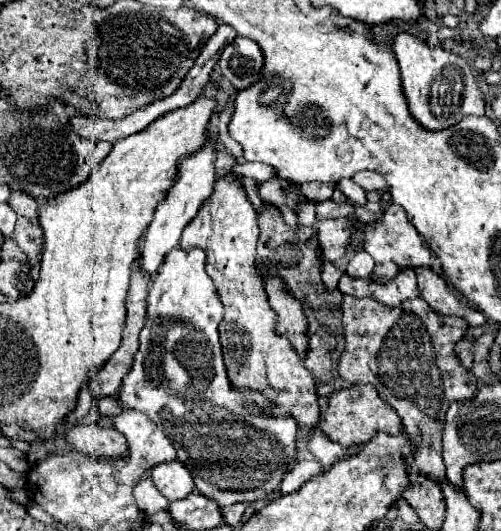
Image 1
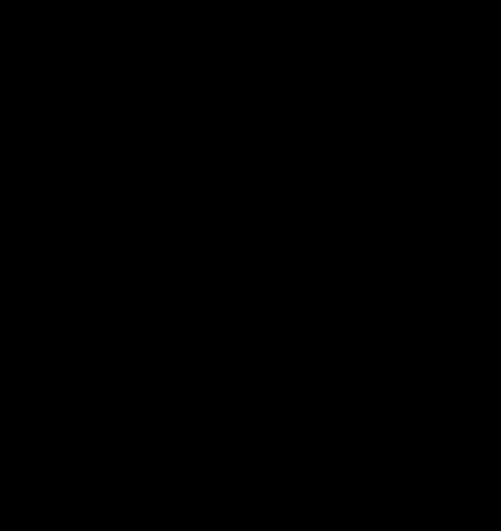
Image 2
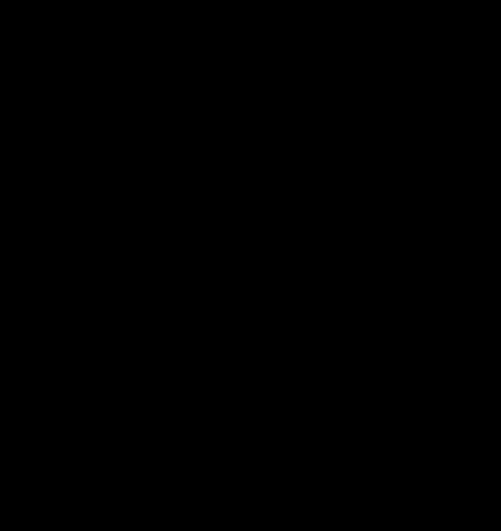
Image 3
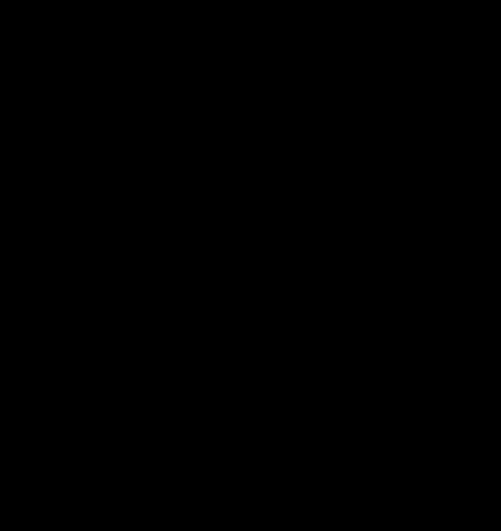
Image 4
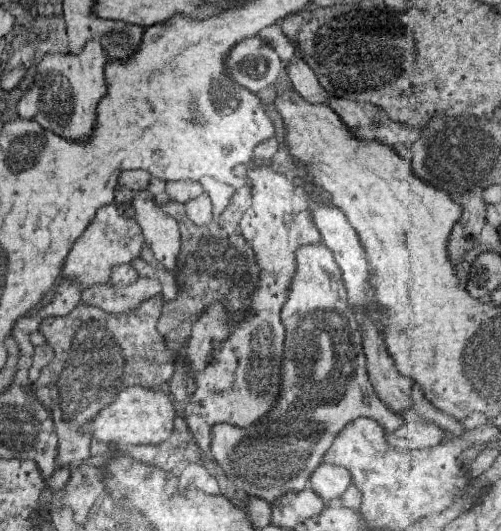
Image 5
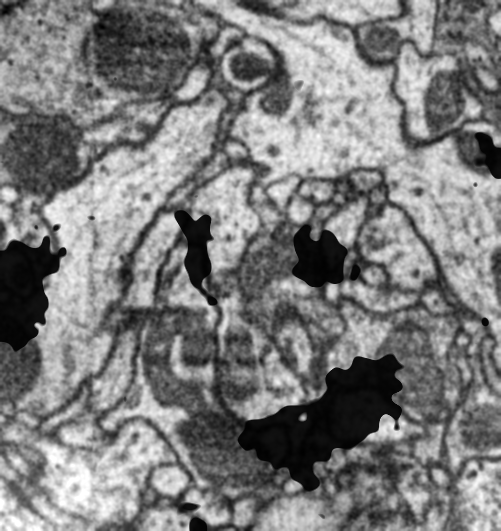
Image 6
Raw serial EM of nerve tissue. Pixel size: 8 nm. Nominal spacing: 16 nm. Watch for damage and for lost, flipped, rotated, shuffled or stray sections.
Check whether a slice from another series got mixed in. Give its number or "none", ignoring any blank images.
none

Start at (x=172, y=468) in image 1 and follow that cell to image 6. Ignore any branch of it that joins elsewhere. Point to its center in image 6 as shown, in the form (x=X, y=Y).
(x=171, y=482)

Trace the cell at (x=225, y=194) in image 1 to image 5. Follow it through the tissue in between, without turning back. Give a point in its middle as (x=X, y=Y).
(x=239, y=387)

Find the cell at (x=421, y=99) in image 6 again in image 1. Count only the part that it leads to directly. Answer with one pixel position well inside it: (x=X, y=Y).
(x=439, y=86)

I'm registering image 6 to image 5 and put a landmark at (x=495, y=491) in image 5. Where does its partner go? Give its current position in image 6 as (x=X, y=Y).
(x=5, y=491)

